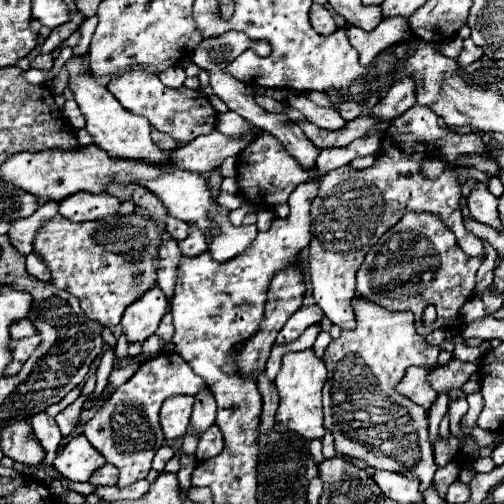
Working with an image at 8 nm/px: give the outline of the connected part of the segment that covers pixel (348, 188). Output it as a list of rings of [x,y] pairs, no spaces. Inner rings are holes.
[[[414,104],[408,112],[390,122],[381,143],[390,144],[385,146],[382,154],[376,156],[372,168],[354,170],[350,166],[342,166],[334,170],[334,206],[326,206],[326,202],[320,200],[314,204],[314,238],[310,242],[310,280],[314,288],[314,300],[342,330],[356,328],[352,300],[358,298],[356,272],[364,262],[364,256],[406,212],[430,212],[438,216],[444,226],[456,234],[460,248],[468,256],[484,254],[482,240],[464,228],[464,216],[460,210],[462,188],[460,178],[454,172],[462,156],[492,158],[480,134],[458,134],[440,128],[436,114],[428,110],[428,106]],[[432,156],[446,164],[446,172],[436,180],[428,180],[422,174],[422,162]]]

